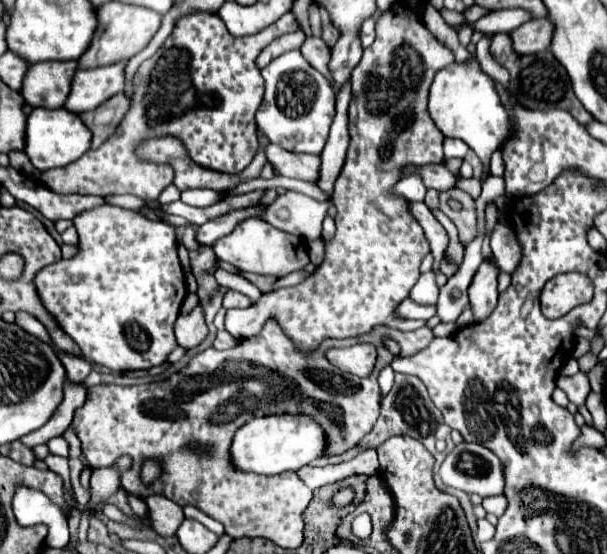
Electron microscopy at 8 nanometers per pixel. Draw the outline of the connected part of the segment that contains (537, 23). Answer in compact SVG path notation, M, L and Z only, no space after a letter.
M535 18L511 32L513 48L519 54L537 54L549 48L553 38L553 24L549 18Z

